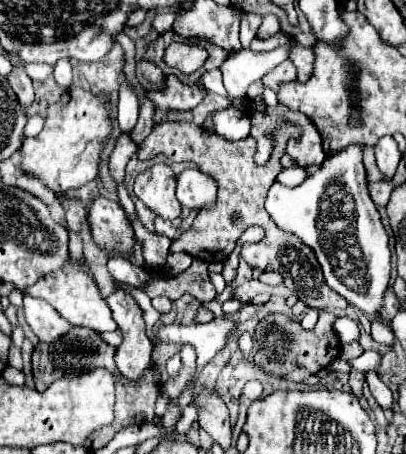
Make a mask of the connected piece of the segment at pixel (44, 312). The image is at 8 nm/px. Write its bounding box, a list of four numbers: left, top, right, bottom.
[23,295,71,343]

